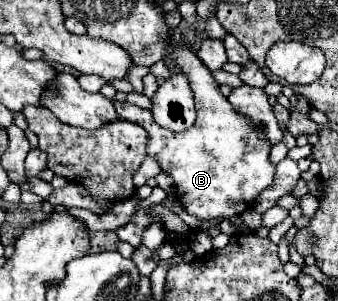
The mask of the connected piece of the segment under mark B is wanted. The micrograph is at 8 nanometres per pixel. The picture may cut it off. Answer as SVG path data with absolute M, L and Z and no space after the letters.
M185 42L175 44L169 58L191 82L197 108L197 120L191 130L173 132L161 128L155 124L149 110L129 102L115 102L115 110L119 118L145 128L149 136L147 154L159 162L161 172L175 180L177 198L191 216L199 222L239 216L253 206L265 188L273 184L275 166L269 162L271 144L261 132L251 128L251 122L245 116L233 112L231 104L219 90L220 85Z

